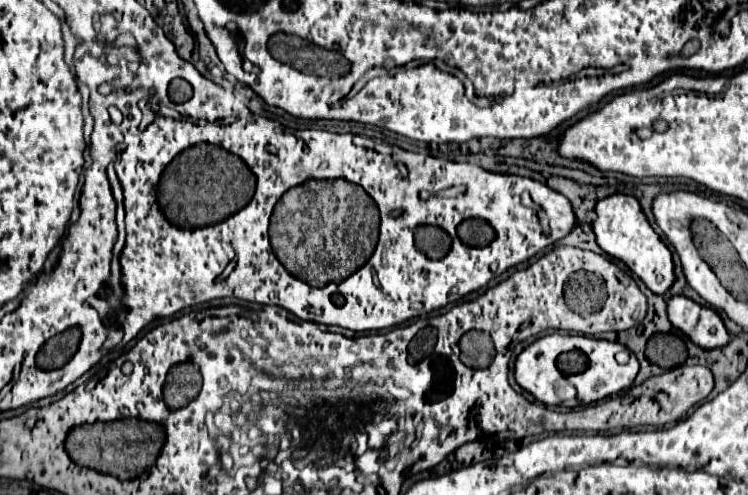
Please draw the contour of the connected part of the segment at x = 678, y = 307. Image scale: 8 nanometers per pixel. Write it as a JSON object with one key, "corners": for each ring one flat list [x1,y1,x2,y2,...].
{"corners":[[674,295,668,301,670,323,686,333,694,345,702,349,718,349,728,345,730,335,714,309,702,307,688,297]]}

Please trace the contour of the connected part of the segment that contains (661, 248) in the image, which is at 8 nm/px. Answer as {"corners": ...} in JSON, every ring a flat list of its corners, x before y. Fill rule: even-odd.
{"corners":[[610,195,596,203,596,219,594,219,594,233,598,245,612,257,624,261,642,281,644,285,656,293,664,295,676,281,672,253,666,243,658,237,658,233,650,227,646,215,636,197,632,195]]}

